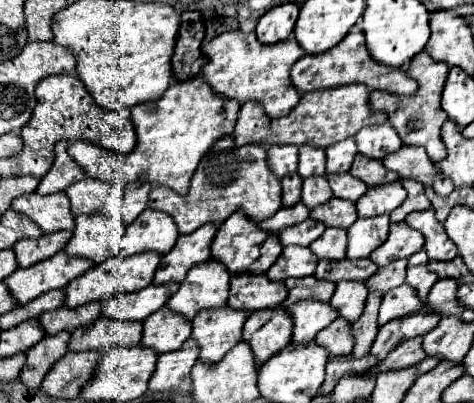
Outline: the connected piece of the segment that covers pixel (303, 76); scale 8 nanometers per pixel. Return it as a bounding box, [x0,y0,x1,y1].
[291,25,419,95]

